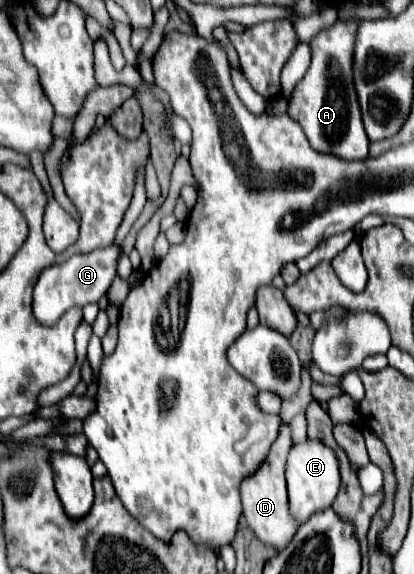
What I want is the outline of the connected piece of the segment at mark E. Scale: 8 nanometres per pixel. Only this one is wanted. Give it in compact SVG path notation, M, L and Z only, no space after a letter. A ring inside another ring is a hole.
M303 441L297 443L287 459L287 489L289 489L289 509L299 523L305 523L313 513L325 511L331 507L341 485L339 459L331 447L325 447L321 441Z

